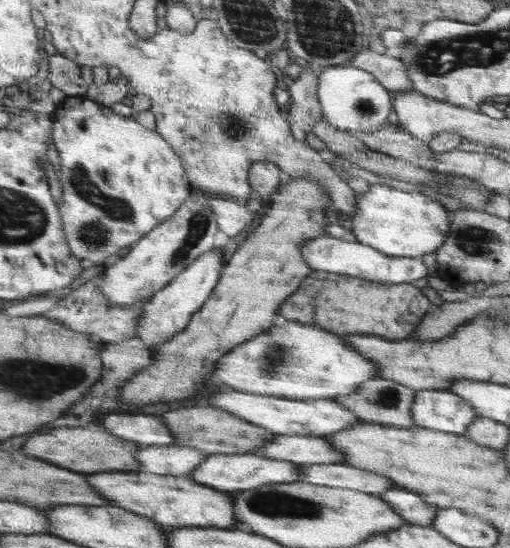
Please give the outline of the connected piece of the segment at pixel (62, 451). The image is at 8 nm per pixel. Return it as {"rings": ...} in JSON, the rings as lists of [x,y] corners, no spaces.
{"rings":[[[64,427],[64,429],[56,429],[52,433],[48,433],[48,435],[34,437],[32,441],[26,443],[24,453],[38,457],[38,459],[54,461],[56,465],[66,465],[68,469],[78,469],[78,472],[90,475],[106,472],[106,469],[108,472],[143,472],[142,463],[138,461],[140,449],[146,449],[146,445],[116,437],[104,427],[88,427],[88,429]]]}

